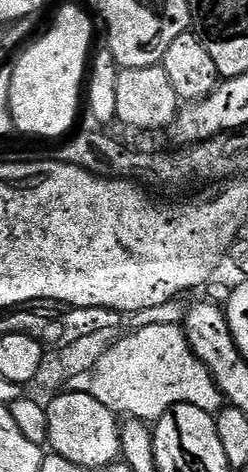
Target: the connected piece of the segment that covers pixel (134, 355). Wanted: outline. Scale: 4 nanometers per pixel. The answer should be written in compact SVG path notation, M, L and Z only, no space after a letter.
M142 325L135 333L116 340L106 348L91 370L68 382L76 393L90 393L119 418L138 417L139 422L157 422L160 414L174 405L200 407L217 414L220 394L212 375L190 349L186 330L178 325Z

